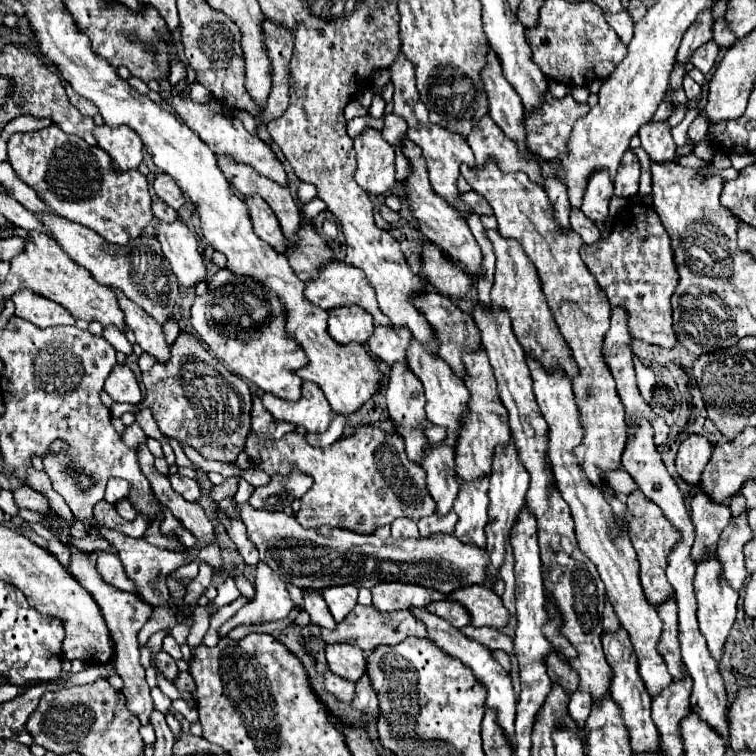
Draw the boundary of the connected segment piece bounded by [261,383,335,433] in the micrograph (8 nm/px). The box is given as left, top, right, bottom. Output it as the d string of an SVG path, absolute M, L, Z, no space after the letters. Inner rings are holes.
M303 383L299 401L285 401L281 397L261 397L265 409L279 421L293 423L307 429L307 433L323 433L335 417L323 391L315 383Z

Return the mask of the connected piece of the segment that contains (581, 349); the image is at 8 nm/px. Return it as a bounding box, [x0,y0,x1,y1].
[461,159,627,487]

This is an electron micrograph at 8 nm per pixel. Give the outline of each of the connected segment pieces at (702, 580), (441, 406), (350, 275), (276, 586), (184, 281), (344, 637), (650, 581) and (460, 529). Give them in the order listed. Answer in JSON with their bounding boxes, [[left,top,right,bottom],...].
[[695,557,737,663],[407,339,471,447],[305,261,391,327],[219,563,295,635],[157,221,207,287],[321,605,425,651],[627,493,679,607],[453,479,489,549]]

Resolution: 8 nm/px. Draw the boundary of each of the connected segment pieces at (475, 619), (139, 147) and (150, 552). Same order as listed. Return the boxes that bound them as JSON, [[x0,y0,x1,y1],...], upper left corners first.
[[447,585,509,629],[93,125,143,171],[99,527,207,605]]

